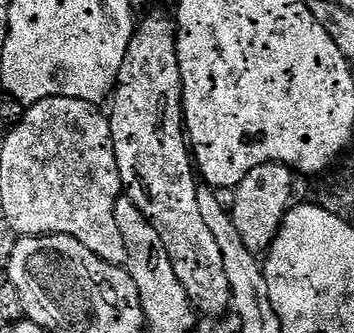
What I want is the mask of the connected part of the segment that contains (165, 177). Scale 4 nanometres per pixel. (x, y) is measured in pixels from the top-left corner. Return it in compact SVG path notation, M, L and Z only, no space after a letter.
M150 16L147 20L139 19L137 21L132 38L128 42L128 54L124 54L124 66L120 66L118 82L112 93L113 100L114 105L108 108L108 119L110 129L112 130L112 146L116 154L116 166L120 170L120 178L122 179L125 195L129 196L132 202L136 202L136 206L140 206L140 210L150 219L152 226L156 226L156 234L160 234L160 239L164 242L164 250L168 250L168 258L172 258L172 270L176 270L176 278L180 278L180 282L188 294L190 303L194 305L195 309L203 317L221 317L225 313L222 311L227 311L231 307L230 290L219 244L215 241L215 237L211 231L208 230L207 224L204 223L203 216L200 215L199 211L197 188L200 184L196 179L196 165L192 159L192 153L186 139L186 130L182 119L182 79L180 78L180 58L178 57L178 29L175 21L171 17L169 20L166 16Z

